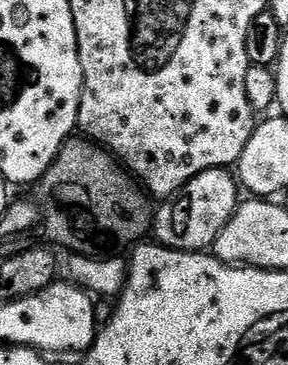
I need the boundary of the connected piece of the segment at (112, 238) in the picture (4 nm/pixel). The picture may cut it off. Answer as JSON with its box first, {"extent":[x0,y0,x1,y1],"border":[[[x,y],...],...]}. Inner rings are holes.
{"extent":[36,136,152,256],"border":[[[71,136],[60,148],[56,160],[48,172],[36,183],[38,198],[36,205],[40,211],[40,222],[50,233],[54,242],[59,242],[66,252],[106,256],[118,252],[121,246],[133,247],[141,243],[152,230],[151,199],[144,193],[143,187],[123,167],[109,150],[93,143],[85,136]]]}

